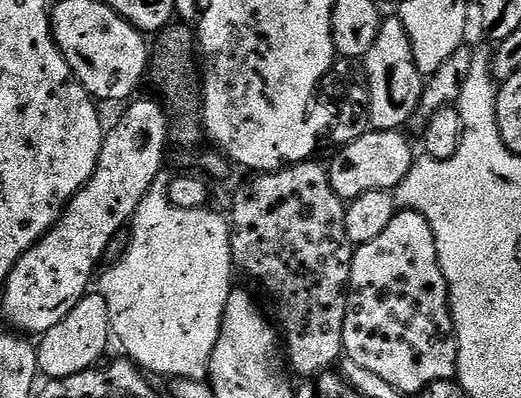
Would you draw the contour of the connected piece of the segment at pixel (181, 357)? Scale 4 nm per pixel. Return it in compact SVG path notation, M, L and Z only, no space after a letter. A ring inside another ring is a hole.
M150 192L142 199L130 222L132 242L128 245L128 254L113 269L108 269L98 281L99 292L104 294L106 307L110 315L111 336L124 344L128 353L145 353L152 365L160 365L156 373L164 377L170 368L181 365L184 370L178 373L179 380L195 381L198 373L192 369L207 370L218 343L222 319L226 311L227 296L204 289L204 281L228 281L234 274L232 259L232 231L227 216L211 213L211 208L177 209L167 196L156 197Z

